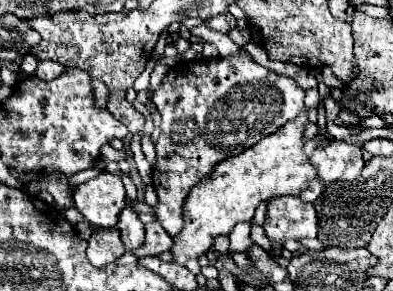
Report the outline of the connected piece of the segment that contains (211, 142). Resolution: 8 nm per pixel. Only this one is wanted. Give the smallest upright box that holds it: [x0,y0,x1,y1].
[152,51,304,237]

